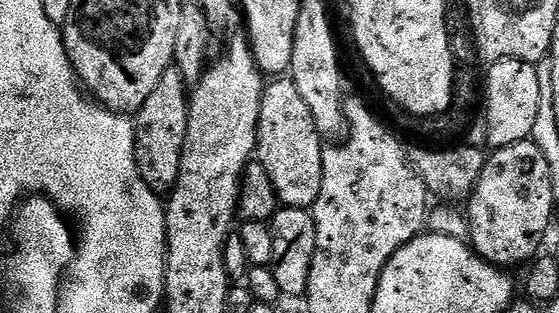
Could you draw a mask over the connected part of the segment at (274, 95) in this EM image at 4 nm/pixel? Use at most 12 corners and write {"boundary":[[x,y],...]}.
{"boundary":[[291,78],[265,88],[257,156],[280,205],[321,194],[324,137]]}

